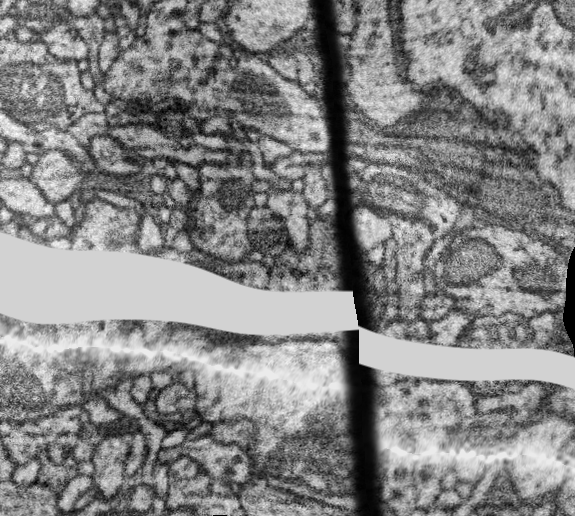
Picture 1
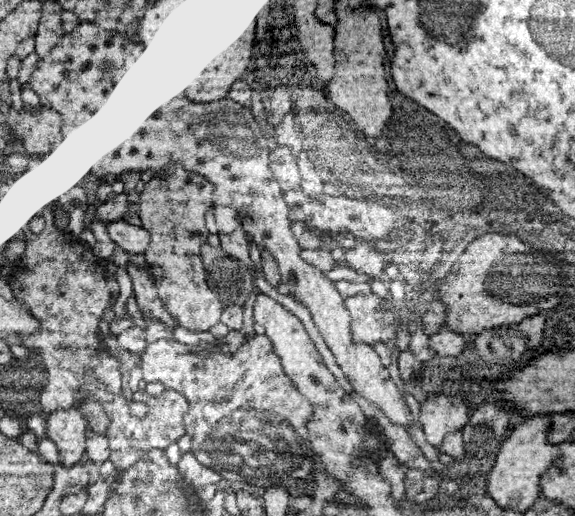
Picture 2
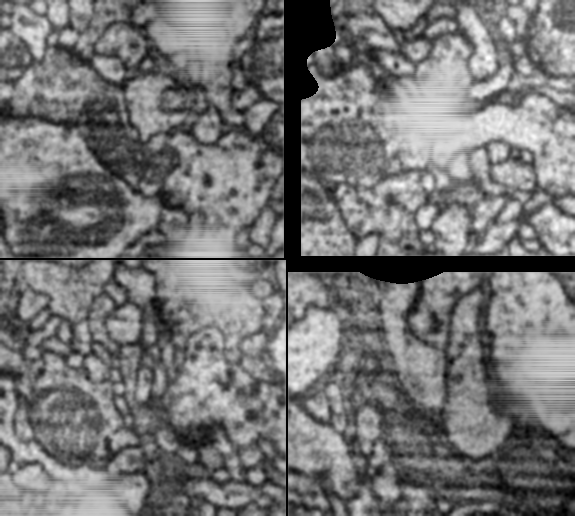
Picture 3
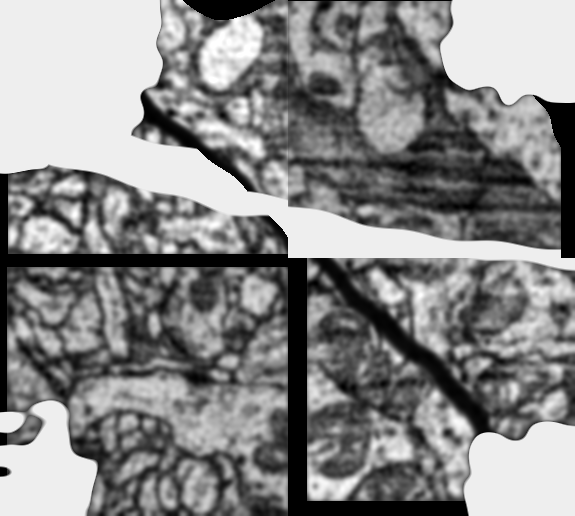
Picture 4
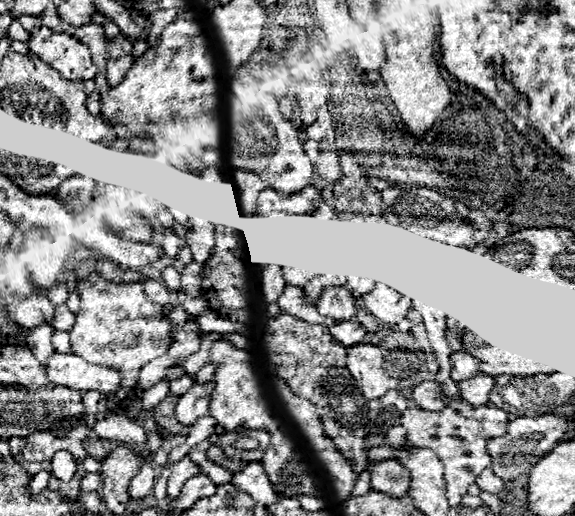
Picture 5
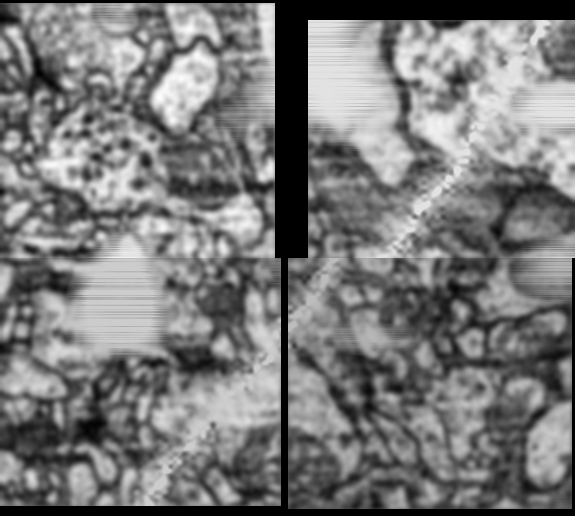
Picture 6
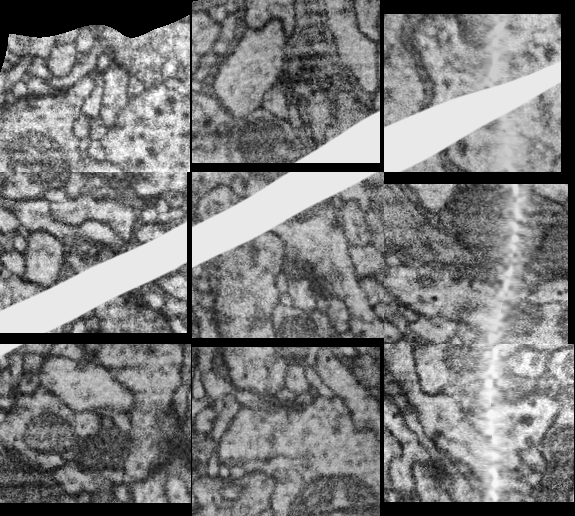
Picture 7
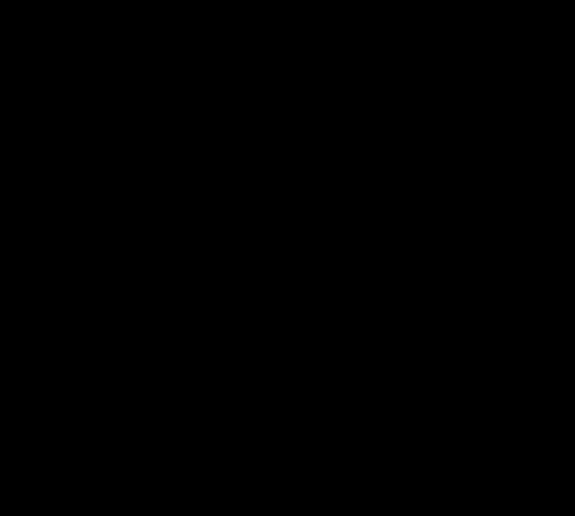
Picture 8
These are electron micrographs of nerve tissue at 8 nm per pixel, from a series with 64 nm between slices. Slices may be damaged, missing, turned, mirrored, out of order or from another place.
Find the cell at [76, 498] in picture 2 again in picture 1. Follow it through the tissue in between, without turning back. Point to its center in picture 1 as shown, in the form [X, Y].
[141, 501]

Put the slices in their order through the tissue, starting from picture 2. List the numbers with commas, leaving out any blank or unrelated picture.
2, 7, 6, 5, 1, 3, 4

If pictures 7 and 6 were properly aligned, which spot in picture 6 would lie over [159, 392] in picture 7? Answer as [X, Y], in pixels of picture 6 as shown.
[86, 376]

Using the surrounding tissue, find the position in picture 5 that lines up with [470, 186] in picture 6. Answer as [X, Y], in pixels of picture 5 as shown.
[482, 162]

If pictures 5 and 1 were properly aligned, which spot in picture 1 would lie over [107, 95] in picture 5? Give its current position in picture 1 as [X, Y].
[100, 75]

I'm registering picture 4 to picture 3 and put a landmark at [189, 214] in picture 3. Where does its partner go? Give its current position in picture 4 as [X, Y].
[437, 440]

